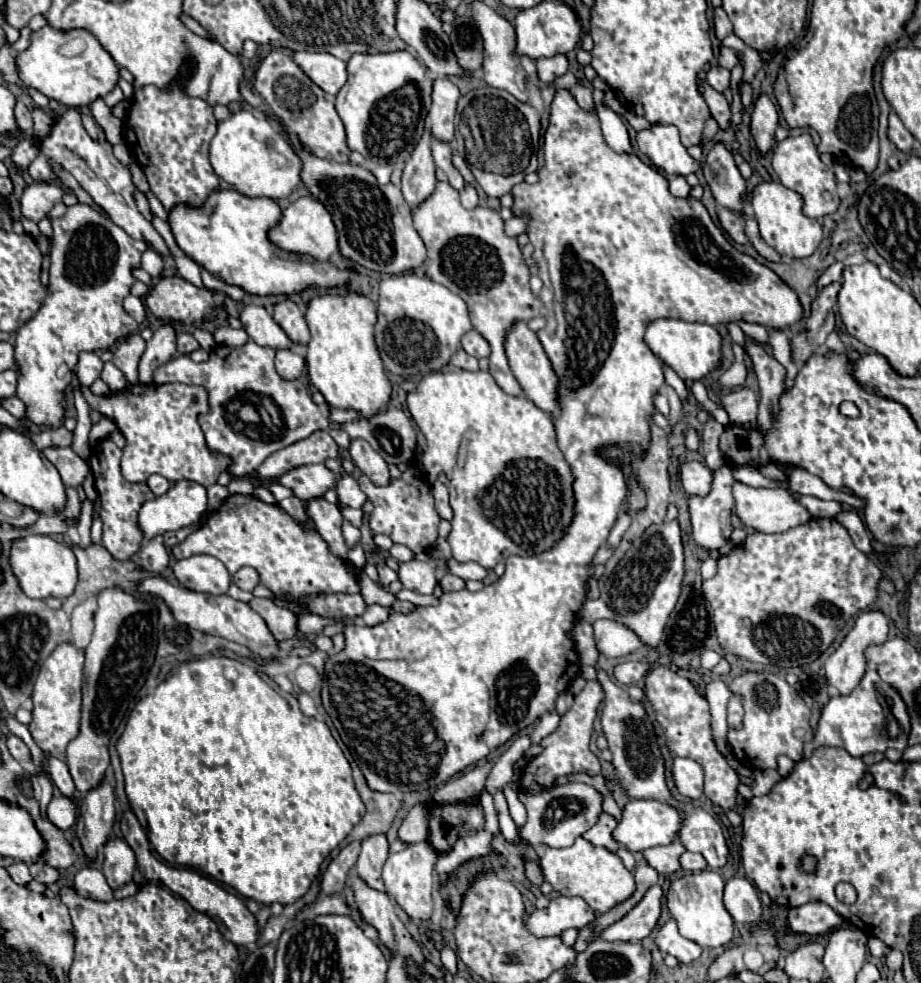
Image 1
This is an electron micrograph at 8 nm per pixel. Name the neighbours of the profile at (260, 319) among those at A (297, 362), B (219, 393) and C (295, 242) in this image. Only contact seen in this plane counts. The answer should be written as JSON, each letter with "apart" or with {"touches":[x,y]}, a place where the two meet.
{"A":{"touches":[286,348]},"B":{"touches":[262,346]},"C":"apart"}

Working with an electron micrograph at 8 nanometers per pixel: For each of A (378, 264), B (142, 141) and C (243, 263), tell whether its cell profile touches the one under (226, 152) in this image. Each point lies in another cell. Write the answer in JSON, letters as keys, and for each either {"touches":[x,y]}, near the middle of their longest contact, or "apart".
{"A":{"touches":[301,163]},"B":{"touches":[208,153]},"C":{"touches":[256,197]}}

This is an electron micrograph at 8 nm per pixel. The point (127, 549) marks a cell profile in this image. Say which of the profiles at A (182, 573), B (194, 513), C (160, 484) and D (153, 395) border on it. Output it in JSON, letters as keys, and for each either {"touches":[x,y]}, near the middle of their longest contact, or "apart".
{"A":"apart","B":{"touches":[137,517]},"C":{"touches":[150,488]},"D":{"touches":[122,473]}}

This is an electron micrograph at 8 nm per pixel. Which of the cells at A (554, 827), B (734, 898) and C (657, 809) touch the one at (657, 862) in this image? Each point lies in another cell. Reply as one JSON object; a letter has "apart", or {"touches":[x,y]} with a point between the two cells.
{"A":"apart","B":"apart","C":{"touches":[659,845]}}

